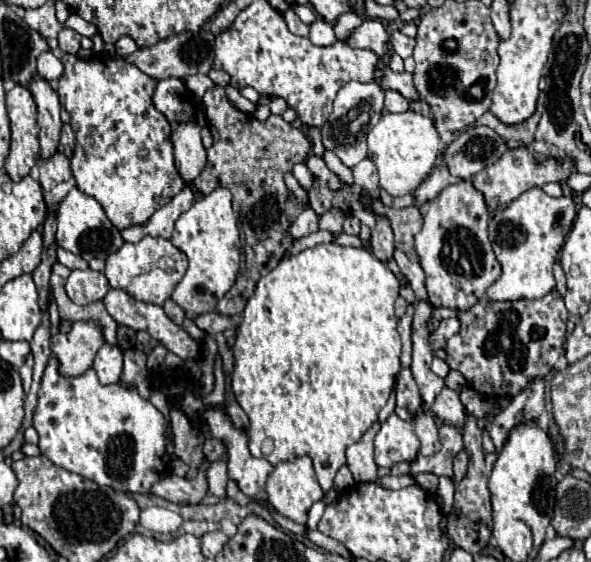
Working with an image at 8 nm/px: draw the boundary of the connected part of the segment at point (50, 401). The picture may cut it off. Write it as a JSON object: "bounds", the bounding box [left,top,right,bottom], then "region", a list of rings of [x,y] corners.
{"bounds":[34,359,170,493],"region":[[[50,359],[50,361],[48,361],[48,367],[46,367],[46,371],[44,371],[44,377],[42,377],[42,387],[40,387],[40,395],[38,395],[38,405],[36,405],[36,411],[34,411],[34,427],[36,427],[38,435],[40,435],[38,447],[40,447],[42,455],[46,455],[52,463],[56,463],[56,465],[60,465],[60,467],[64,467],[64,469],[68,469],[68,471],[74,471],[74,473],[78,473],[78,475],[82,475],[82,477],[86,477],[86,479],[92,479],[92,481],[98,483],[98,485],[108,485],[108,487],[114,487],[116,491],[124,491],[124,493],[128,493],[128,491],[130,491],[130,493],[148,493],[150,487],[152,487],[158,479],[162,479],[162,477],[166,477],[166,475],[170,473],[170,457],[164,453],[164,445],[166,445],[166,421],[164,421],[162,413],[160,413],[150,401],[144,401],[136,391],[124,389],[122,383],[108,385],[108,387],[100,385],[94,369],[88,369],[88,371],[86,371],[84,375],[80,375],[80,377],[70,377],[70,379],[68,379],[68,377],[62,377],[62,375],[58,373],[56,361]]]}

